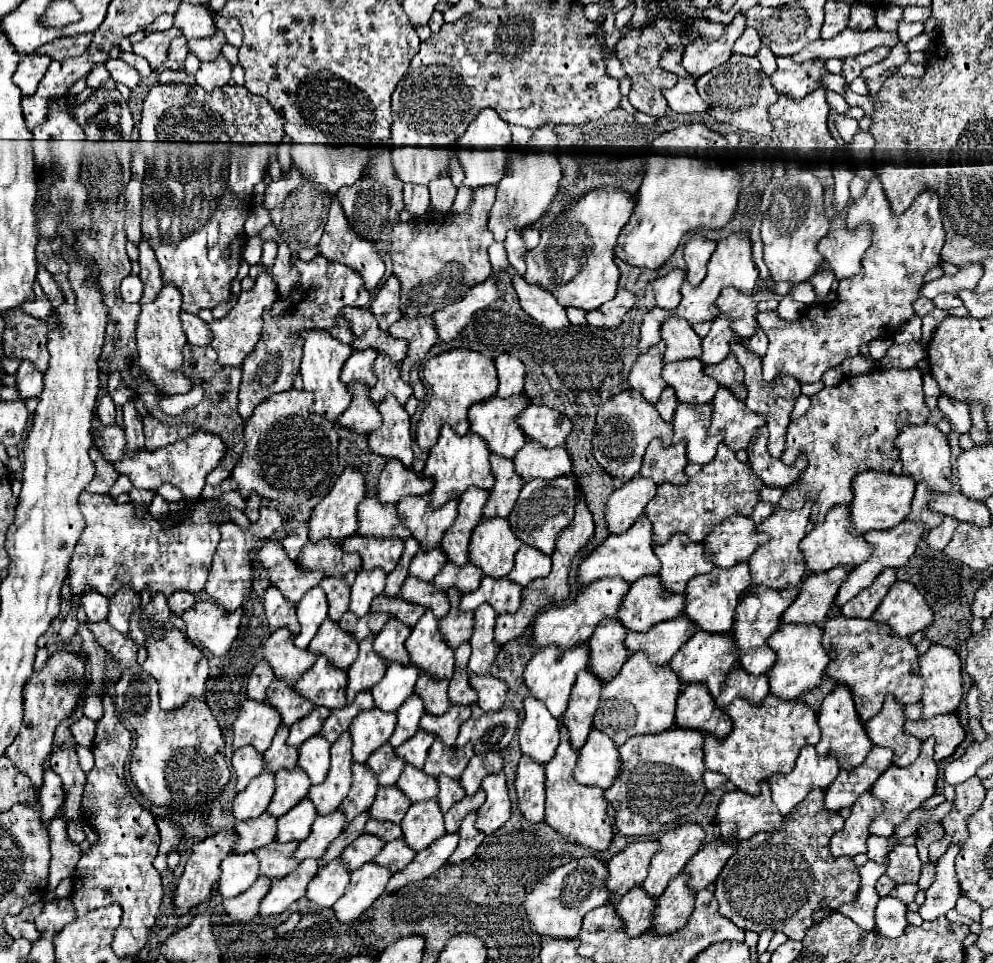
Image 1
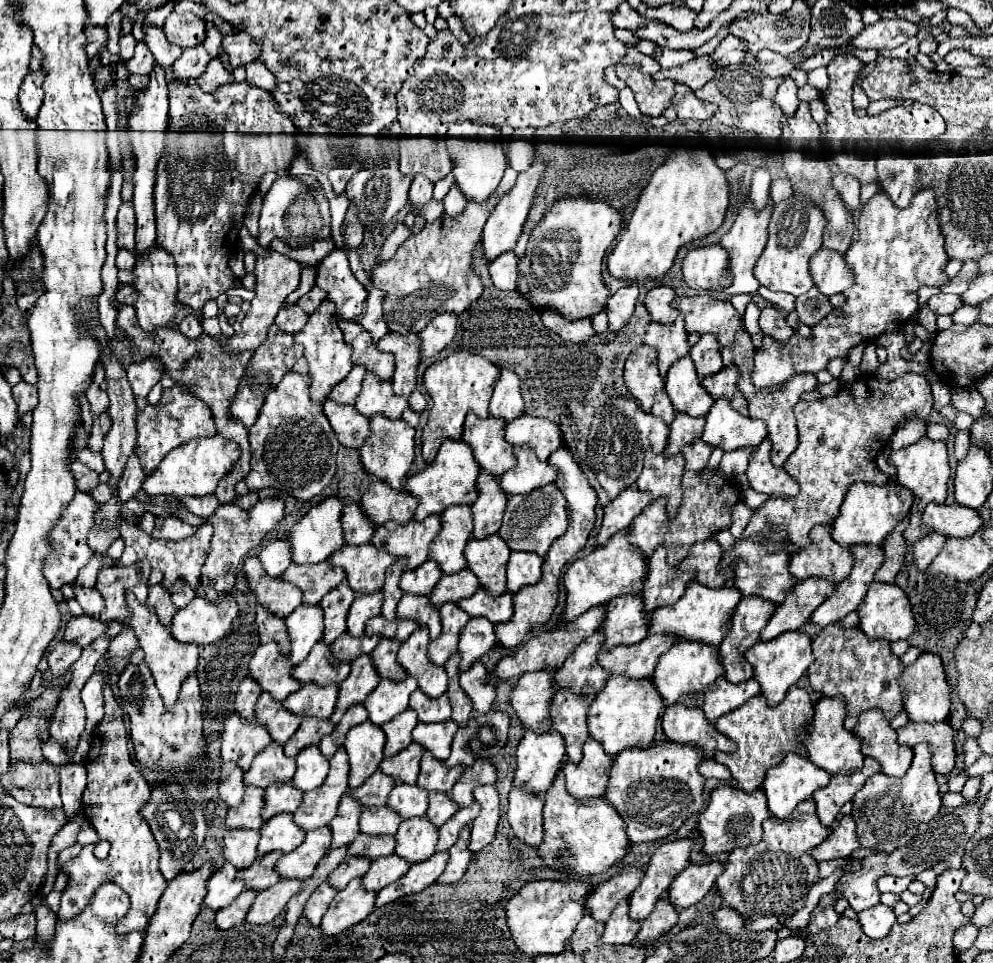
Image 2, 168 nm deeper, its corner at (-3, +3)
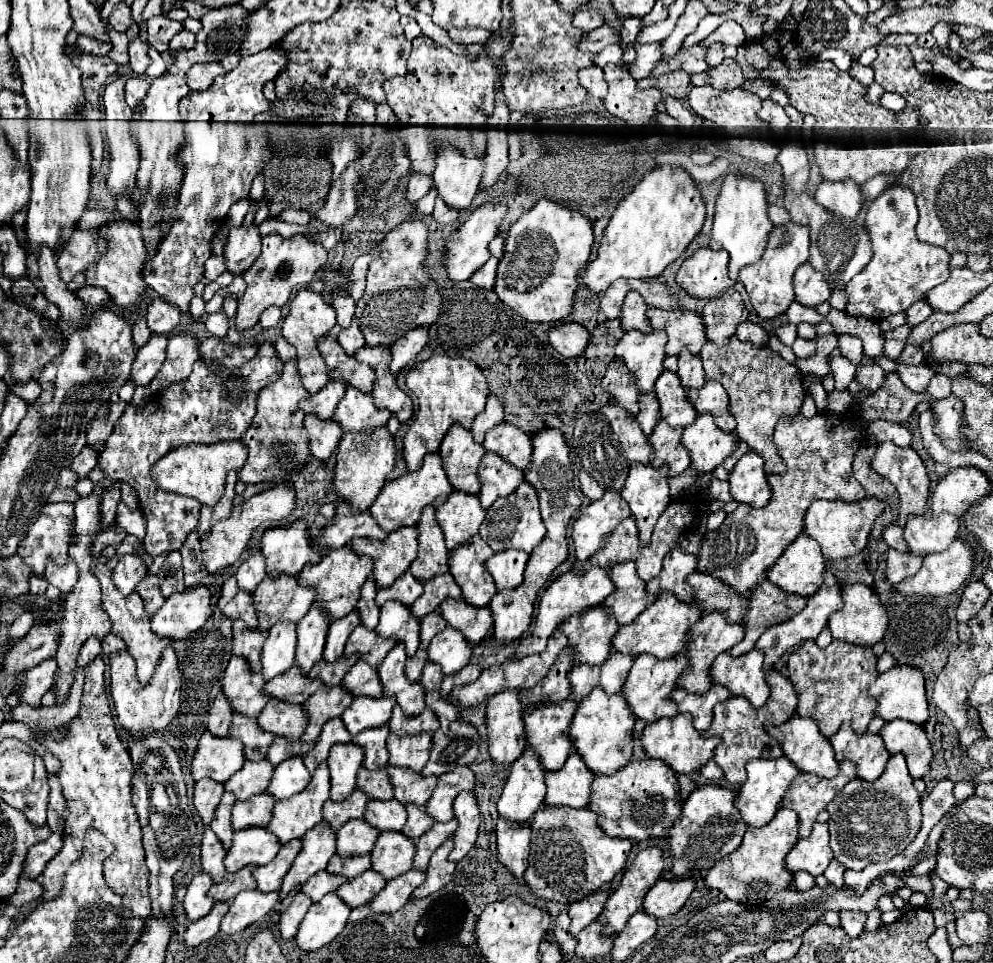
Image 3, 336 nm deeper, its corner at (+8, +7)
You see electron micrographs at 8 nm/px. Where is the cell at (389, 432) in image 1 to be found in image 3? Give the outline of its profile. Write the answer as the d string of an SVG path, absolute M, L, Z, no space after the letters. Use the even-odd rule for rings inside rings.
M377 427L377 431L371 431L369 435L357 435L357 431L345 433L337 447L337 465L335 465L337 495L349 501L353 511L369 509L395 465L395 453L397 453L395 439L387 427Z

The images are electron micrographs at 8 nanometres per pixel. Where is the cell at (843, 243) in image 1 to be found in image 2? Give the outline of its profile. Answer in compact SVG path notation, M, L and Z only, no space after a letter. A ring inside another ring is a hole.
M824 247L810 259L810 275L818 291L826 297L852 287L852 271L846 269L844 257Z

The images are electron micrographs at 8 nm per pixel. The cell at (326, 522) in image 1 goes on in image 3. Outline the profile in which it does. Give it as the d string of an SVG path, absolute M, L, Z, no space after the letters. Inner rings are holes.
M297 519L287 527L267 529L261 539L261 553L265 555L269 575L299 575L305 563L317 563L317 559L321 559L321 555L313 551L305 519Z

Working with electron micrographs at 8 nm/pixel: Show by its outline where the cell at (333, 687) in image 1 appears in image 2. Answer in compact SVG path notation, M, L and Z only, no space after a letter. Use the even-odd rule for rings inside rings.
M302 685L296 693L284 699L284 709L298 715L298 717L316 717L328 719L336 705L338 687L312 687Z

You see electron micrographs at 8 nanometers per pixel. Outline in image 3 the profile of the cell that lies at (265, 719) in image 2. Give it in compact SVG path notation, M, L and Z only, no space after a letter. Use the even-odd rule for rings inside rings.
M237 713L231 719L229 735L243 741L245 759L251 759L251 761L265 759L267 749L273 743L273 737L265 735L265 731L261 731L261 727L257 727L255 719L249 719L247 715L237 715Z

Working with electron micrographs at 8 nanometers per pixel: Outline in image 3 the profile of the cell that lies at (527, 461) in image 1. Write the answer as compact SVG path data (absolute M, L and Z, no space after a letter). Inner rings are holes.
M493 451L485 453L479 465L479 479L483 483L479 497L483 509L489 509L497 497L513 493L523 481L523 471L517 471L513 463L505 463L501 455L493 455Z

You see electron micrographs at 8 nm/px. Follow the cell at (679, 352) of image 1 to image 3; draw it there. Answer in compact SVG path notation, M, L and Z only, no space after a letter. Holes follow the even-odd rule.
M627 331L617 343L615 355L635 373L641 391L653 391L657 377L665 369L665 331Z

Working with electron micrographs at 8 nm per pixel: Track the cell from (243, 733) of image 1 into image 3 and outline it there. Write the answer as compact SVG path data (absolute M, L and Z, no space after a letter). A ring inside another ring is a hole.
M205 731L199 739L191 773L195 781L211 777L219 783L225 783L235 771L243 767L243 763L245 761L241 759L241 743L237 743L237 739L217 739L215 735L209 735L209 731Z

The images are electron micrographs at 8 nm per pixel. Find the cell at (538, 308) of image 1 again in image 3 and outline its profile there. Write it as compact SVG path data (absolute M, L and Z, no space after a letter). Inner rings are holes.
M571 321L561 323L559 327L549 329L549 343L563 355L563 357L579 357L589 343L589 331L585 325Z

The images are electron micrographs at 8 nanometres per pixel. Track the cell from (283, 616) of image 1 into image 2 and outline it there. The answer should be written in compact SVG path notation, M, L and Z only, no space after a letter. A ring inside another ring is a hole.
M258 607L256 611L256 627L258 627L258 637L260 643L278 643L280 655L288 653L288 635L284 631L284 619L276 619L274 615L268 615L264 607Z

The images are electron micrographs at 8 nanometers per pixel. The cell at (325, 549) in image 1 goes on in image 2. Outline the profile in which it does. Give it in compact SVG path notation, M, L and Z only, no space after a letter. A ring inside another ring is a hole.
M294 563L280 575L280 579L294 583L304 595L302 595L302 605L318 605L326 593L336 589L344 573L340 567L328 567L328 563L316 563L308 567L296 567Z

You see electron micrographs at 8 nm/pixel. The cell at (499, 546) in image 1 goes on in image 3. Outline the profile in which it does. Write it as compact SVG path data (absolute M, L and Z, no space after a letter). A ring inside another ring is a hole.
M475 535L469 543L451 551L449 573L461 587L463 599L469 605L485 607L497 593L493 577L485 571L485 563L491 555L493 549L481 539L481 535Z

